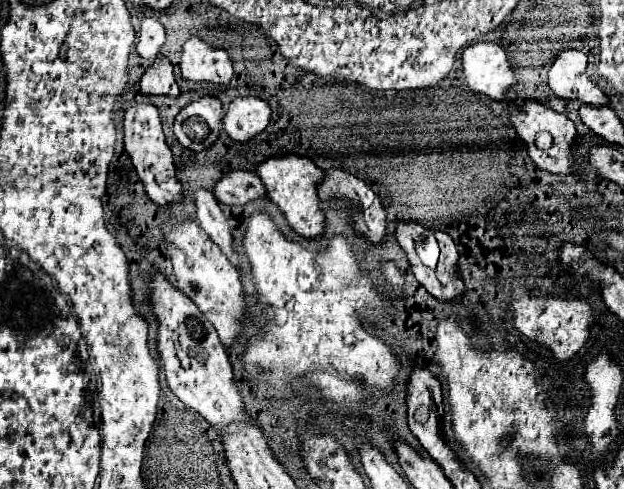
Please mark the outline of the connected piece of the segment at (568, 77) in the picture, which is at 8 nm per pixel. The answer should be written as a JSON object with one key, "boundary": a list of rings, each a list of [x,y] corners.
{"boundary":[[[564,50],[550,68],[548,84],[560,98],[580,100],[590,106],[608,106],[608,96],[588,78],[586,54],[580,50]]]}

